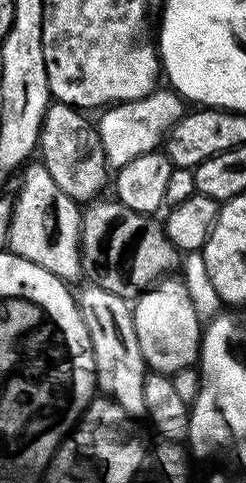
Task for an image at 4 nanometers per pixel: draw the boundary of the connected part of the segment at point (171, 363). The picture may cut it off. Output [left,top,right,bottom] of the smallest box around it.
[132,277,202,373]

